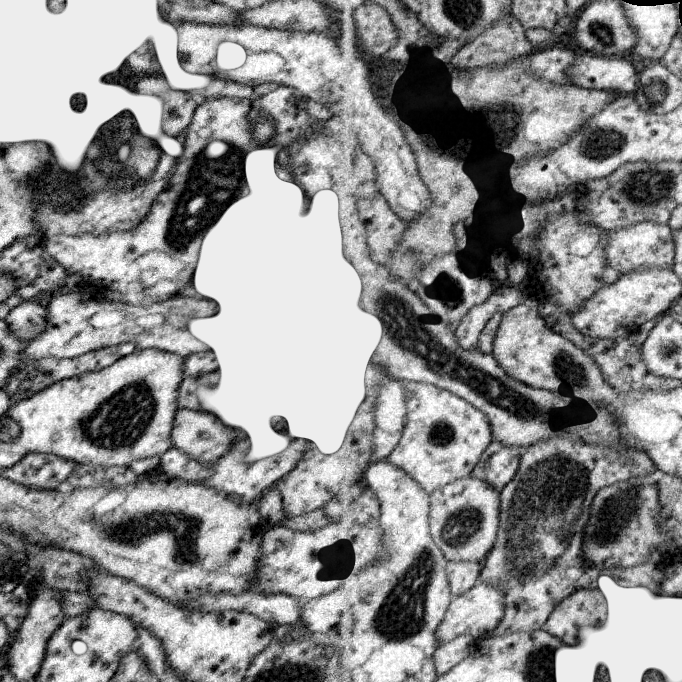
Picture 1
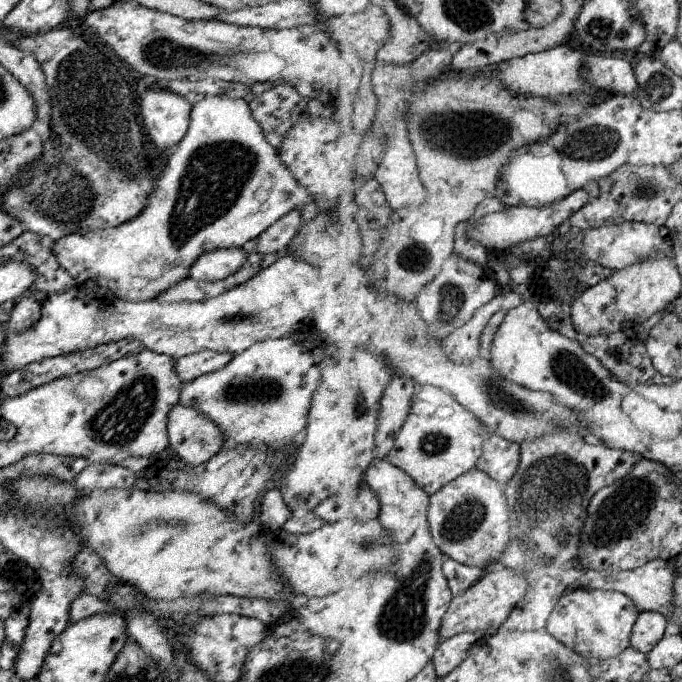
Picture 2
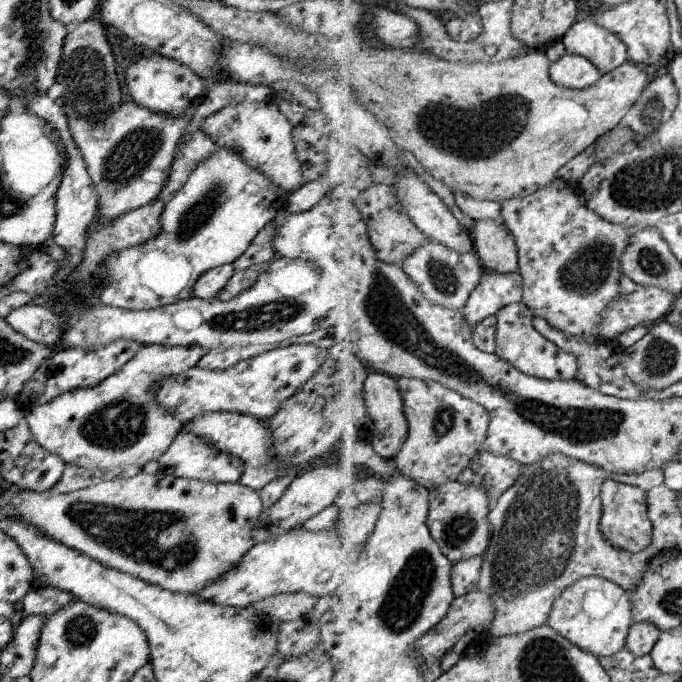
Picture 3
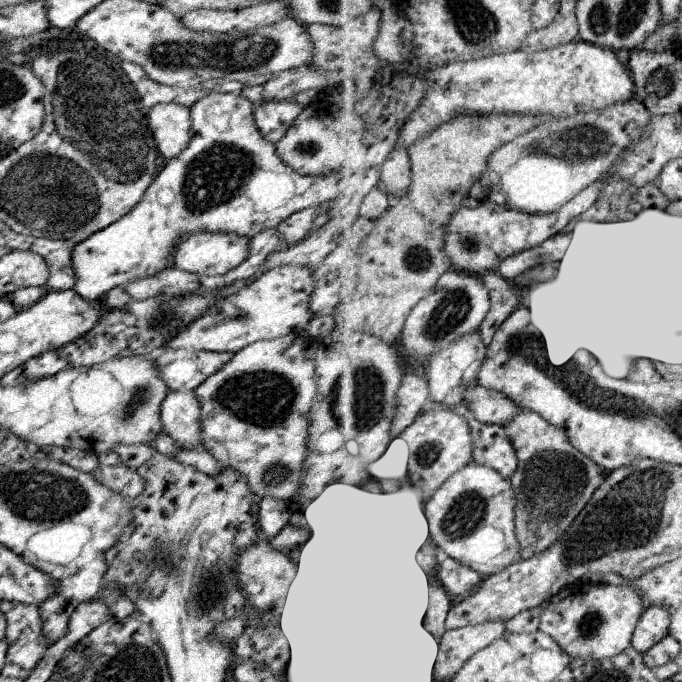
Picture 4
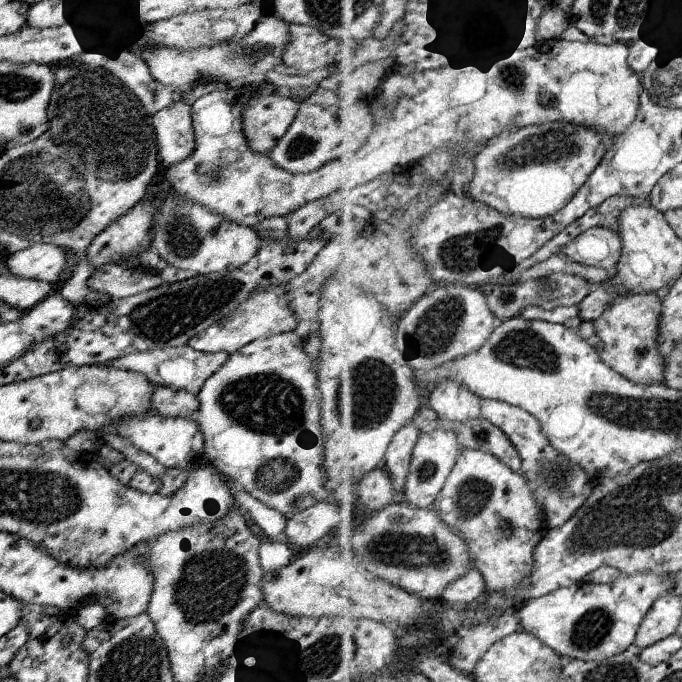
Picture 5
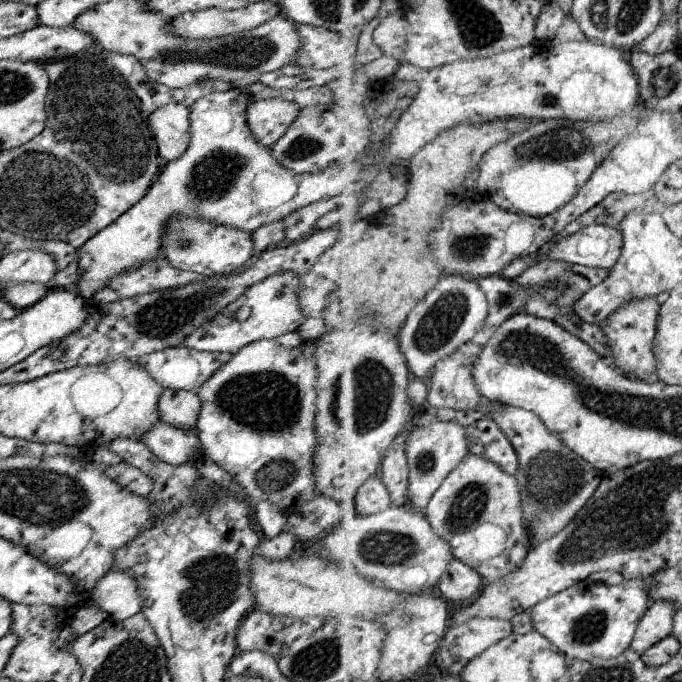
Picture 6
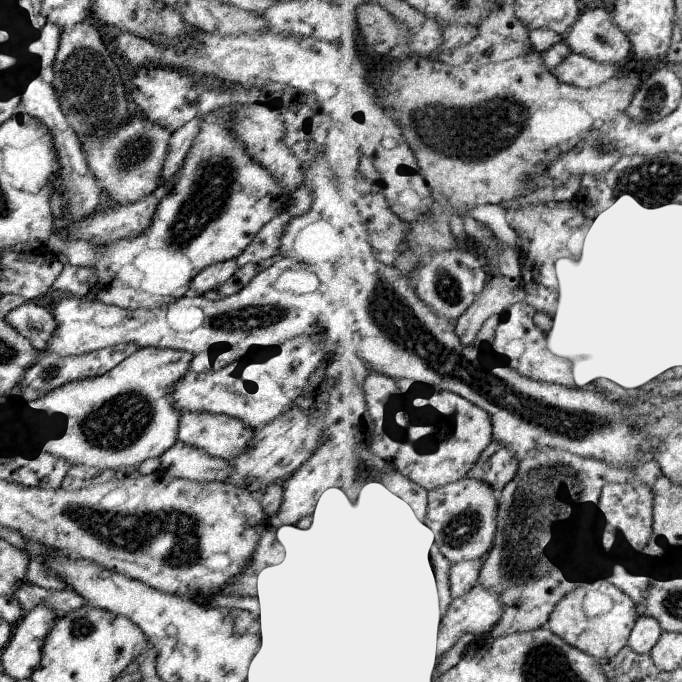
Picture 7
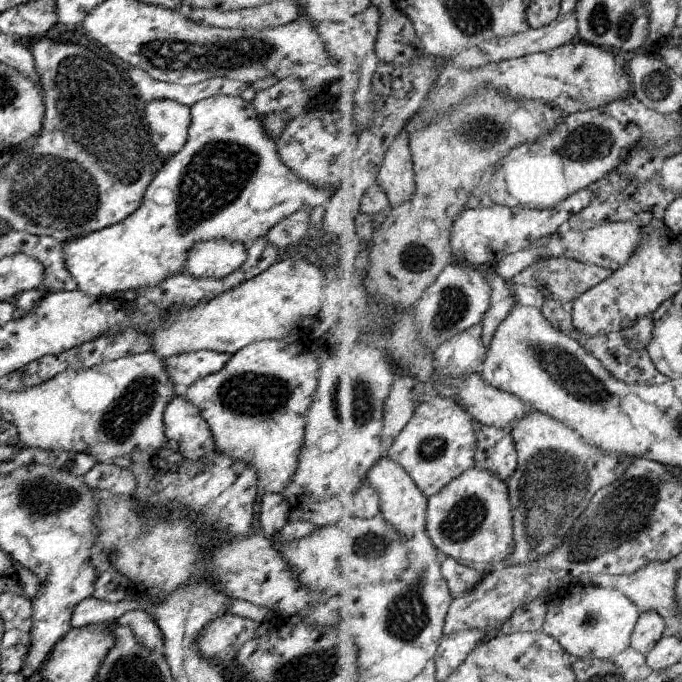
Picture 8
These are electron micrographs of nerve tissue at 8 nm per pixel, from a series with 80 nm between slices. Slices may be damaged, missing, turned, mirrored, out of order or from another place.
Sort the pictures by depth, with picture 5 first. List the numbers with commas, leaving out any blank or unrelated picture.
5, 6, 4, 8, 2, 1, 7, 3

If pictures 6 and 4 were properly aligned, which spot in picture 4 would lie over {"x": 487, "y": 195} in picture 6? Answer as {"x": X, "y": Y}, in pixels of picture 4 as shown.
{"x": 487, "y": 195}

